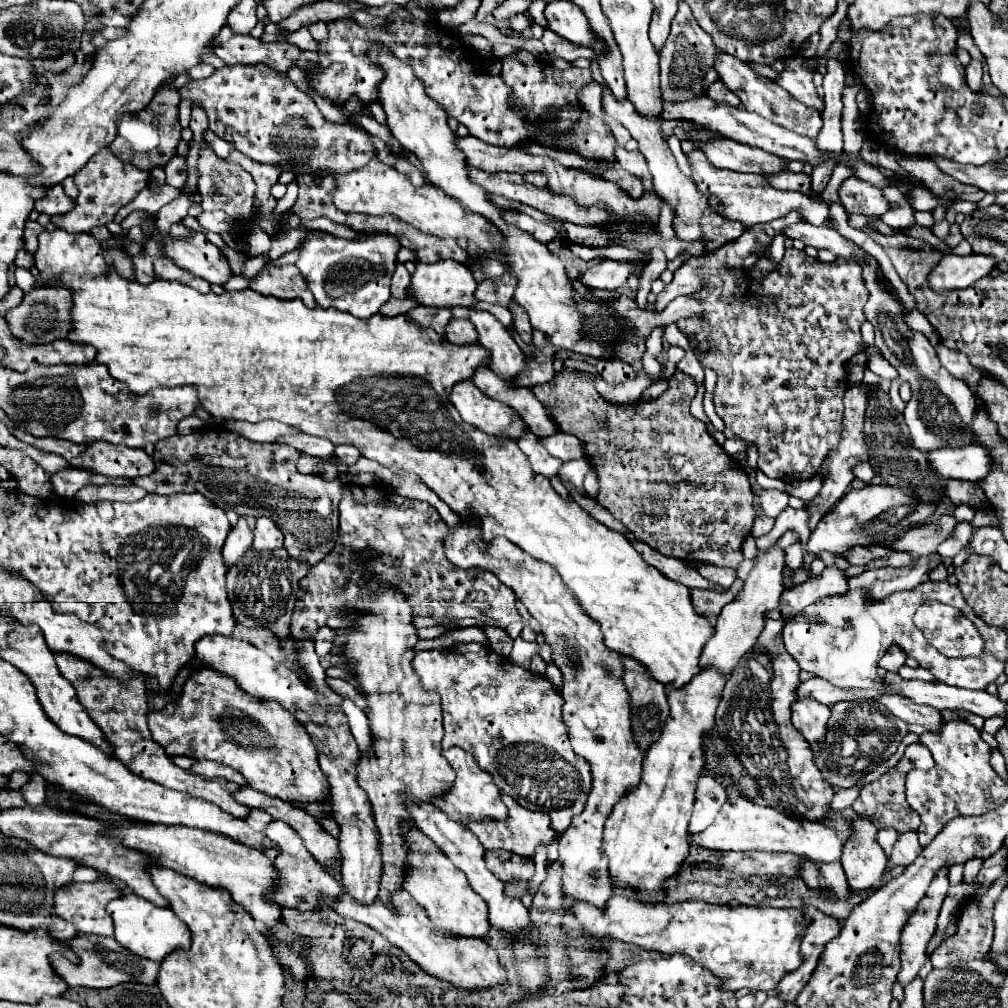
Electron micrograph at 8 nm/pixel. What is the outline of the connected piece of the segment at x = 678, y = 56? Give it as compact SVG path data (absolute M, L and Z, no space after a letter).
M680 1L678 13L672 21L672 31L670 37L664 43L664 49L660 51L660 85L662 85L662 95L666 101L680 101L680 99L690 99L690 97L702 97L702 79L704 73L712 67L714 57L720 51L714 47L712 39L708 33L700 29L696 23L692 9L688 3Z

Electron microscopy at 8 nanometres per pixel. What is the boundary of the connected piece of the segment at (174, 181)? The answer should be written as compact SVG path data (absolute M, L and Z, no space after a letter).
M174 155L174 159L164 167L166 171L166 183L176 187L176 189L182 189L188 181L188 165L186 165L186 157L182 155Z

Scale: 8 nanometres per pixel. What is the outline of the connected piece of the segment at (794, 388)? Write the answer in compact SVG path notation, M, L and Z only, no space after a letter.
M786 249L784 259L778 263L778 267L774 267L764 279L754 279L752 275L742 275L736 277L732 271L726 271L724 275L716 275L710 277L702 283L702 289L692 293L694 299L702 301L704 311L696 317L690 319L680 319L676 321L678 329L684 335L692 335L696 339L696 351L700 353L700 365L710 367L718 381L714 387L714 407L716 413L722 417L722 421L726 423L726 427L730 427L730 431L740 437L742 441L748 441L750 445L754 445L758 449L758 469L762 473L766 473L768 477L776 477L782 481L802 481L802 479L812 479L822 461L826 459L828 451L832 447L836 447L838 439L840 439L840 431L842 431L842 413L844 413L844 391L848 387L848 371L846 365L852 359L852 355L862 353L866 349L866 343L862 341L860 335L860 325L866 321L864 319L864 303L868 299L868 289L862 281L862 267L858 263L852 263L852 259L836 259L832 263L822 263L816 257L808 257L804 251L798 249Z

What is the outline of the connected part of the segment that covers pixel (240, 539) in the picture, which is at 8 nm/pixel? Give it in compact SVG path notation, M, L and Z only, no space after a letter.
M240 517L238 523L232 527L232 531L228 533L226 545L224 545L224 561L226 565L234 565L238 559L244 557L244 553L252 547L252 539L254 539L254 517Z

